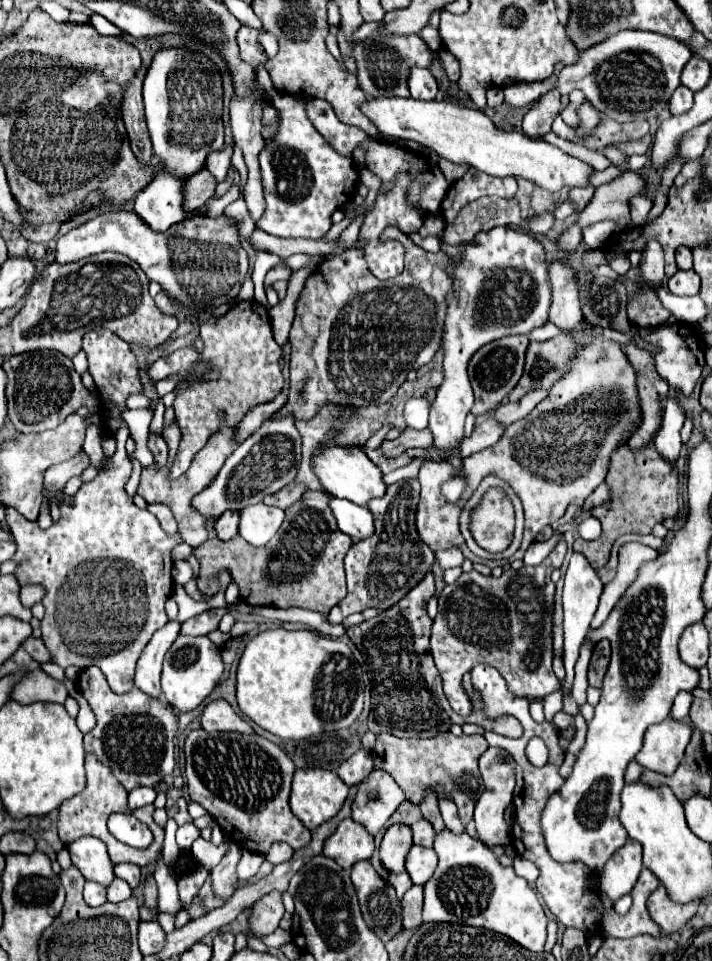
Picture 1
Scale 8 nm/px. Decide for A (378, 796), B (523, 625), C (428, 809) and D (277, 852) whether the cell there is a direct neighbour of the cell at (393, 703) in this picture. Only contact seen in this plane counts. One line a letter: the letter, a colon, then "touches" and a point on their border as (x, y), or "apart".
A: apart
B: touches (441, 677)
C: apart
D: apart

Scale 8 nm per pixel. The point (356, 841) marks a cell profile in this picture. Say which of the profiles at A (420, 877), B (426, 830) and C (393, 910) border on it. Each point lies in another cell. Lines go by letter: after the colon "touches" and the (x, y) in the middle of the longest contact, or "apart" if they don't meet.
A: apart
B: apart
C: touches (357, 862)

